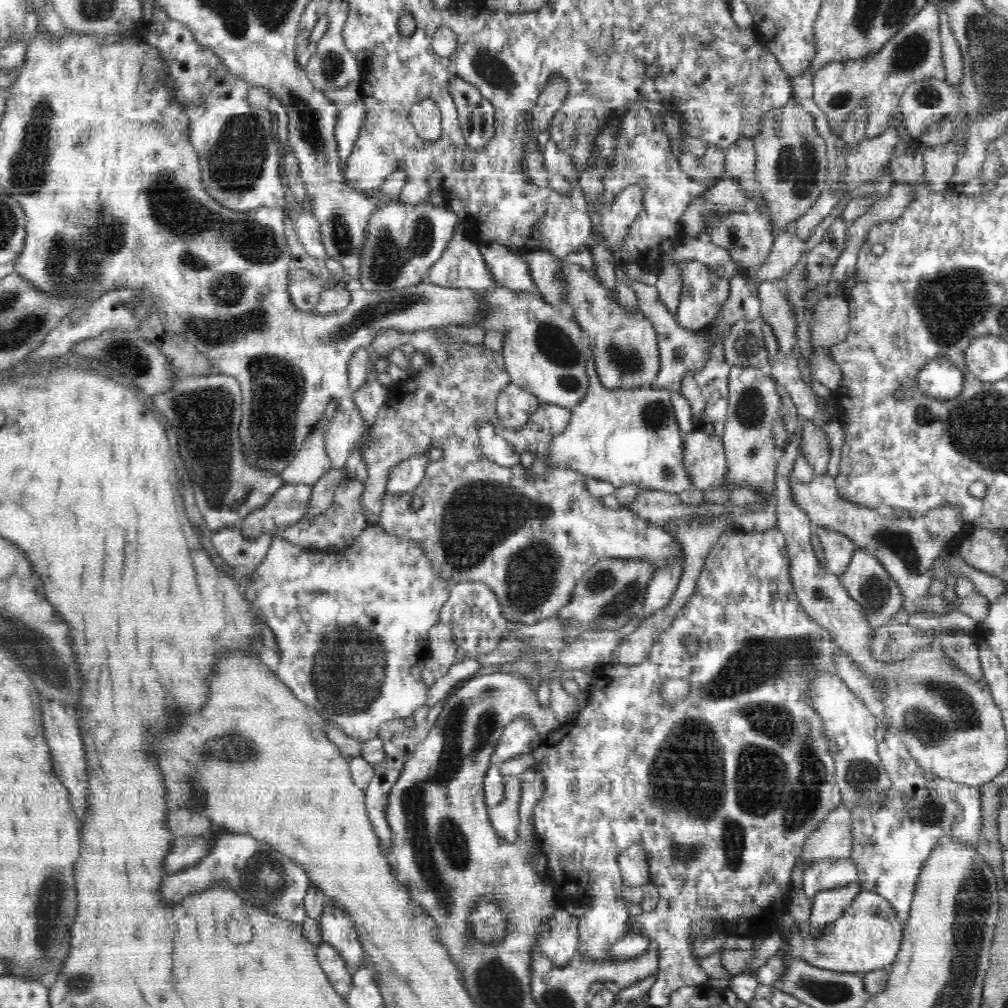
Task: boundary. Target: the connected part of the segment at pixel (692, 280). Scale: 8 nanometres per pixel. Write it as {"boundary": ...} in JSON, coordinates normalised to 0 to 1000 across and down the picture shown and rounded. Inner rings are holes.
{"boundary":[[[685,258],[674,259],[675,265],[679,270],[679,284],[674,294],[674,303],[670,312],[673,321],[686,328],[699,327],[702,322],[710,315],[714,304],[718,302],[722,295],[723,278],[716,276],[715,271],[703,264],[690,264]]]}

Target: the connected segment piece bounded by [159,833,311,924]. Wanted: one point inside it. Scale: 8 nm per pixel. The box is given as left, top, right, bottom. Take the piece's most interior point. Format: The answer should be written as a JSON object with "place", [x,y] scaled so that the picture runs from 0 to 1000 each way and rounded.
{"place":[262,871]}

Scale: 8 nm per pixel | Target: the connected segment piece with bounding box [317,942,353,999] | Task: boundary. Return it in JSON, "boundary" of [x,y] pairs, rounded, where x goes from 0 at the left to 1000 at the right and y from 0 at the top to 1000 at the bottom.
{"boundary":[[[323,935],[314,939],[314,951],[331,982],[344,991],[350,979],[350,965],[347,964],[342,952]]]}

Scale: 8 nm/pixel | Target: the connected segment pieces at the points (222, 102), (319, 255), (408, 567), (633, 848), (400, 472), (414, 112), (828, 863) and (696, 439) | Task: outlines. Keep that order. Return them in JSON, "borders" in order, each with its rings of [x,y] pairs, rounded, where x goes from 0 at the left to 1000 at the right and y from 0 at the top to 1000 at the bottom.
{"borders":[[[[155,3],[142,6],[138,23],[139,36],[161,55],[163,64],[169,70],[169,78],[174,85],[174,95],[184,105],[188,118],[188,140],[194,149],[199,166],[199,179],[206,192],[215,200],[232,209],[252,210],[261,205],[284,208],[286,196],[280,184],[280,152],[273,134],[273,115],[268,108],[250,106],[246,102],[248,85],[242,78],[230,73],[218,57],[208,48],[195,43],[188,28],[179,21],[167,16],[167,13],[155,7]]],[[[300,205],[294,210],[288,210],[284,215],[287,216],[289,223],[293,226],[302,248],[308,254],[321,259],[325,252],[318,237],[316,220],[309,212],[309,208]]],[[[372,519],[361,524],[357,532],[353,532],[349,542],[340,546],[325,546],[323,548],[310,546],[296,540],[290,540],[282,536],[280,532],[274,532],[269,536],[262,556],[258,558],[258,562],[248,572],[248,577],[244,580],[243,593],[253,603],[254,612],[261,618],[270,640],[276,641],[278,653],[275,673],[280,675],[298,695],[310,701],[318,713],[328,714],[345,730],[358,736],[374,732],[377,720],[387,714],[393,714],[393,712],[400,712],[407,721],[411,720],[409,708],[416,700],[424,698],[426,682],[421,678],[418,667],[427,649],[425,627],[437,617],[436,609],[446,591],[449,580],[444,575],[436,573],[436,570],[429,565],[420,544],[412,536],[405,532],[393,532],[392,529],[382,528]]],[[[627,837],[612,849],[619,879],[641,879],[644,876],[643,849],[636,837]]],[[[419,449],[393,460],[383,475],[384,488],[399,490],[410,487],[421,476],[423,463],[430,453],[429,449]]],[[[423,97],[414,101],[406,110],[415,139],[423,140],[425,146],[437,139],[438,131],[438,112],[432,101]]],[[[815,851],[807,854],[797,869],[797,885],[808,892],[815,883],[839,879],[850,873],[850,861],[844,851]]],[[[687,427],[678,433],[679,465],[694,486],[720,478],[720,451],[713,433]]]]}

